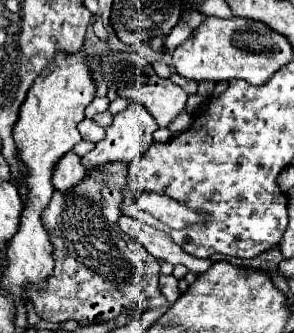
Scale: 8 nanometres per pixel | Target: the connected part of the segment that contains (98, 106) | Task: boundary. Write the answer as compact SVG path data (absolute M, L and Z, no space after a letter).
M94 98L90 104L88 104L88 108L86 108L86 118L94 118L98 112L106 112L106 108L108 108L108 98Z

